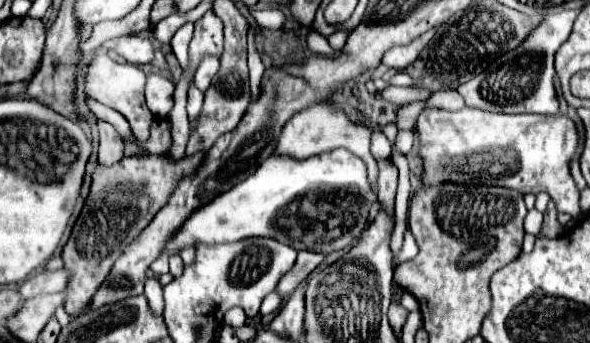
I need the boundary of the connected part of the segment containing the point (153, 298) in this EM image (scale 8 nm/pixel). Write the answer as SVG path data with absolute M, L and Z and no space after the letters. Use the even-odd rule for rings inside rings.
M146 280L146 298L150 304L152 314L162 316L164 314L164 296L162 296L162 286L156 280Z

